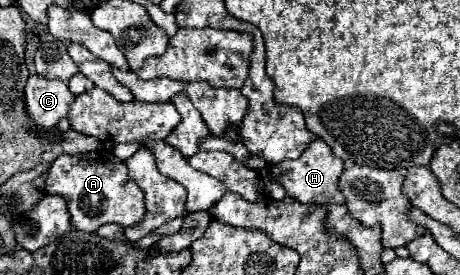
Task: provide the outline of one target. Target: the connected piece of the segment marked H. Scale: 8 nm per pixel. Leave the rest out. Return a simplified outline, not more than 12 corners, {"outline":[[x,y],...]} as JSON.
{"outline":[[316,138],[304,156],[268,166],[288,196],[344,204],[344,162]]}

